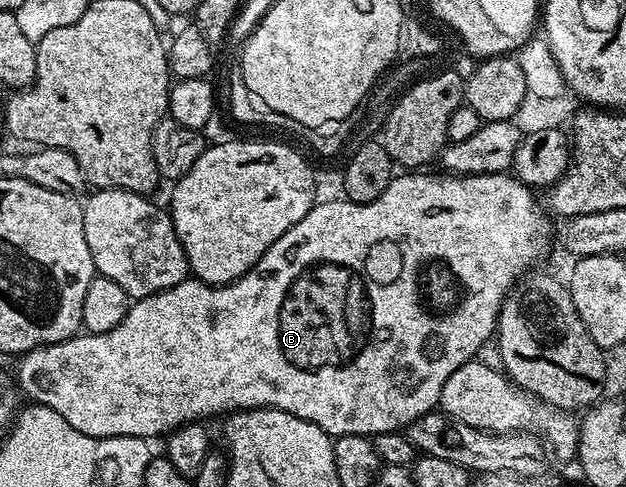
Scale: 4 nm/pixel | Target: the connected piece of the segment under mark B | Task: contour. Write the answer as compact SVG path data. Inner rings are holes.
M406 171L401 175L391 177L386 190L375 199L363 205L357 205L354 201L342 200L338 202L320 202L315 204L314 208L308 211L308 215L304 215L304 219L300 219L300 223L296 223L288 231L284 231L284 235L280 235L280 239L276 239L276 243L272 243L272 247L268 247L268 251L264 251L264 255L256 262L255 265L247 271L238 281L233 281L230 285L206 285L197 279L187 279L181 281L176 287L166 289L162 293L154 293L151 297L143 297L135 300L130 306L130 310L124 315L124 319L116 327L112 327L112 331L107 333L88 333L83 332L81 335L69 337L66 341L61 341L55 345L41 345L39 349L32 349L29 353L21 354L18 365L18 373L16 372L16 384L23 398L29 399L35 405L46 405L50 409L56 411L56 415L64 418L69 425L76 427L76 431L80 431L89 437L141 437L143 439L151 439L150 437L161 438L163 435L169 435L180 426L187 423L198 423L202 417L214 417L217 413L221 415L229 415L235 411L244 409L279 409L280 411L288 411L292 415L296 415L300 419L310 421L316 427L320 427L326 433L330 434L331 438L337 439L346 436L347 433L354 433L358 437L370 437L380 433L396 433L405 430L406 426L412 424L416 419L420 419L420 415L431 412L438 405L438 400L442 394L444 383L448 379L448 375L452 375L452 371L456 371L456 367L460 367L464 362L479 356L478 348L485 343L486 340L493 338L496 333L496 322L498 320L498 312L502 309L502 300L510 294L511 289L517 281L521 281L527 276L528 271L535 268L534 265L546 253L546 237L551 236L552 225L550 229L551 218L548 216L547 210L538 206L538 201L534 198L535 190L531 186L525 185L523 181L519 181L513 175L506 173L481 173L480 175L441 175L437 177L434 173L426 173L430 171Z

